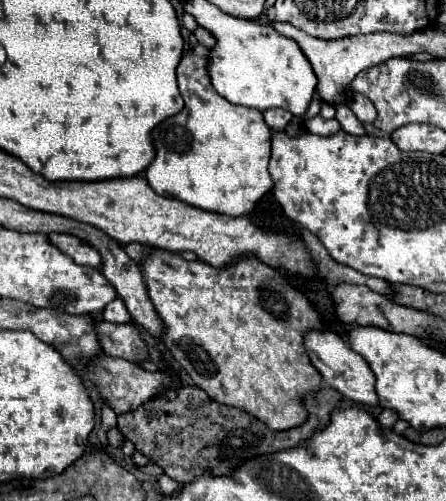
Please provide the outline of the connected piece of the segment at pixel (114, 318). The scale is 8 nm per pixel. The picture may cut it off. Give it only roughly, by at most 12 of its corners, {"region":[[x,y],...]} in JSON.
{"region":[[121,298],[109,302],[103,310],[107,322],[131,322]]}

